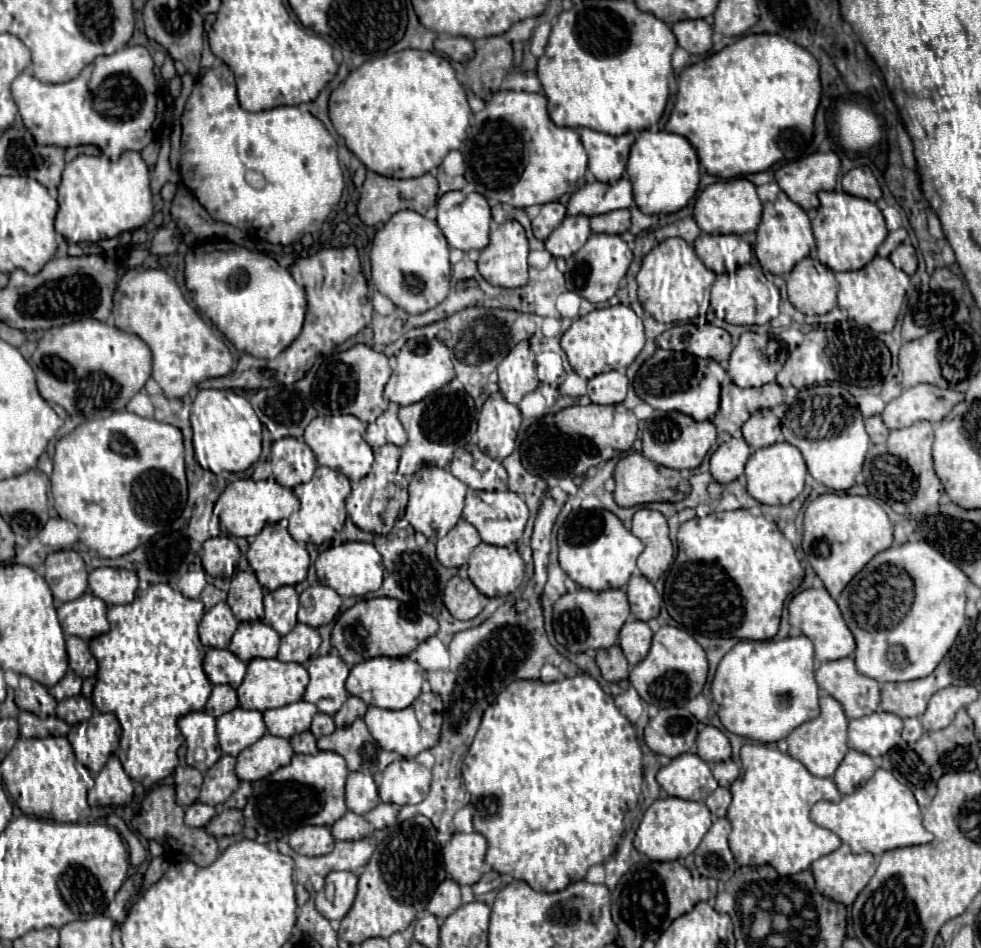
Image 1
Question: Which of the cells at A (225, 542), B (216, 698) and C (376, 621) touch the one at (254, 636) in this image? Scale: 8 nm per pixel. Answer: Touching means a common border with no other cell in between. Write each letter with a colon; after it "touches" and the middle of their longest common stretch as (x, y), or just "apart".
A: apart
B: apart
C: apart

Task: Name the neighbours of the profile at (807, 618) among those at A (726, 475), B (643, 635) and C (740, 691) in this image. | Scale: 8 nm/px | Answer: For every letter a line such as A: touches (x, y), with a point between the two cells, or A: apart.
A: apart
B: apart
C: touches (803, 633)

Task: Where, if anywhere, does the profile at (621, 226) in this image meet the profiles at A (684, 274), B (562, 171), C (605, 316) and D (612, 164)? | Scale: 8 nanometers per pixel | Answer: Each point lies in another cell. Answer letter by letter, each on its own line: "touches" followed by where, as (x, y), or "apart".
A: apart
B: apart
C: apart
D: apart

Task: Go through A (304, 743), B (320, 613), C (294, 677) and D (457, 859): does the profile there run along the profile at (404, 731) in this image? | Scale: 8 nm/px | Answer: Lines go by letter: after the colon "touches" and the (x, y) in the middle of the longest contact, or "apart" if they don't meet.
A: apart
B: apart
C: apart
D: apart

